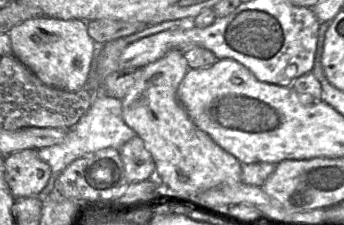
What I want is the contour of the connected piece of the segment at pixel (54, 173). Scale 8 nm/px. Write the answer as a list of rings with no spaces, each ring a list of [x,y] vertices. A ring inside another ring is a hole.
[[[106,94],[95,95],[87,113],[74,127],[68,130],[63,142],[37,150],[39,158],[51,168],[48,183],[37,197],[43,202],[54,189],[59,174],[73,161],[104,148],[120,149],[134,136],[136,136],[135,131],[124,122],[122,117],[122,99],[113,98]]]

